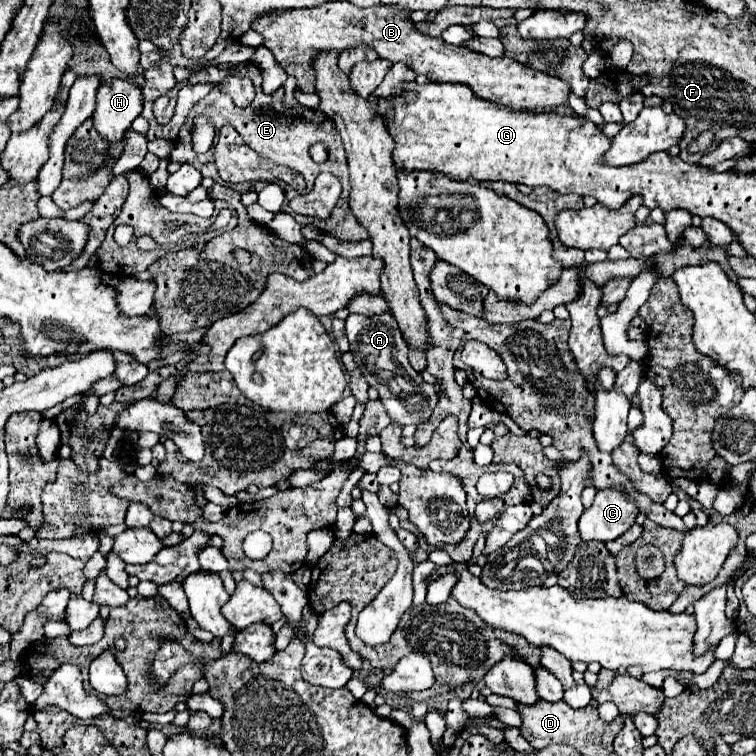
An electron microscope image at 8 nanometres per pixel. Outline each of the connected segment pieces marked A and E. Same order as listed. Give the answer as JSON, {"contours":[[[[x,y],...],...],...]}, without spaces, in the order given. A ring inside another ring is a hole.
{"contours":[[[[382,312],[382,316],[350,314],[346,318],[346,334],[360,372],[364,374],[366,382],[380,392],[380,402],[384,404],[392,422],[400,426],[426,422],[428,412],[432,412],[432,404],[428,410],[428,396],[438,396],[438,388],[434,384],[426,384],[410,366],[408,346],[392,312]]],[[[254,70],[254,76],[252,76],[258,92],[256,92],[256,98],[250,106],[250,110],[240,110],[238,116],[232,120],[234,122],[234,128],[238,130],[238,134],[244,138],[244,142],[256,150],[258,154],[264,154],[268,160],[276,162],[276,164],[282,164],[282,166],[288,166],[288,168],[294,168],[298,170],[304,178],[306,178],[306,184],[314,184],[316,176],[320,172],[330,172],[334,176],[340,178],[342,182],[342,196],[340,196],[340,210],[338,210],[338,216],[330,216],[330,222],[334,222],[336,218],[336,226],[322,226],[322,232],[330,234],[330,236],[336,236],[338,240],[364,240],[366,238],[366,228],[360,226],[360,222],[356,220],[356,216],[352,216],[352,210],[348,208],[348,194],[350,194],[350,182],[348,182],[348,170],[346,170],[346,154],[344,154],[344,146],[342,146],[342,140],[340,140],[340,134],[336,132],[336,126],[332,124],[332,118],[330,116],[324,116],[320,110],[312,110],[312,108],[304,108],[304,106],[296,106],[296,108],[286,108],[284,106],[284,88],[278,88],[272,96],[264,94],[260,84],[260,72]],[[316,142],[322,142],[326,144],[328,148],[328,160],[322,162],[322,164],[316,164],[310,156],[310,146],[316,144]]]]}

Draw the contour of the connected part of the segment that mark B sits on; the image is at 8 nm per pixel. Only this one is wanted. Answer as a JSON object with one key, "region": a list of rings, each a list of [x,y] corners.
{"region":[[[330,2],[318,8],[300,8],[286,12],[272,12],[264,18],[252,22],[252,30],[264,36],[264,46],[272,50],[274,58],[282,64],[282,68],[298,78],[298,86],[304,92],[316,92],[316,72],[312,68],[312,60],[320,52],[328,50],[348,50],[354,46],[374,48],[378,58],[390,62],[404,62],[416,74],[428,76],[430,82],[452,82],[464,84],[472,88],[472,92],[488,102],[496,102],[500,106],[508,106],[514,110],[550,110],[552,106],[566,104],[566,96],[570,94],[570,86],[560,82],[554,76],[538,72],[536,68],[520,66],[520,62],[512,58],[490,58],[480,52],[472,52],[464,46],[444,44],[442,38],[432,38],[420,30],[410,20],[412,12],[404,12],[404,8],[388,8],[388,6],[372,6],[358,8],[354,4]]]}

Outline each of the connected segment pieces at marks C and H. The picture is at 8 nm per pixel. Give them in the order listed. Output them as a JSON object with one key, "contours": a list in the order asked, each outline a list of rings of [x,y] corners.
{"contours":[[[[624,488],[598,490],[592,506],[584,510],[578,522],[580,536],[582,540],[616,540],[636,522],[638,512],[636,502]]],[[[112,78],[98,88],[94,128],[110,142],[120,140],[132,120],[142,112],[142,90],[128,78]]]]}

